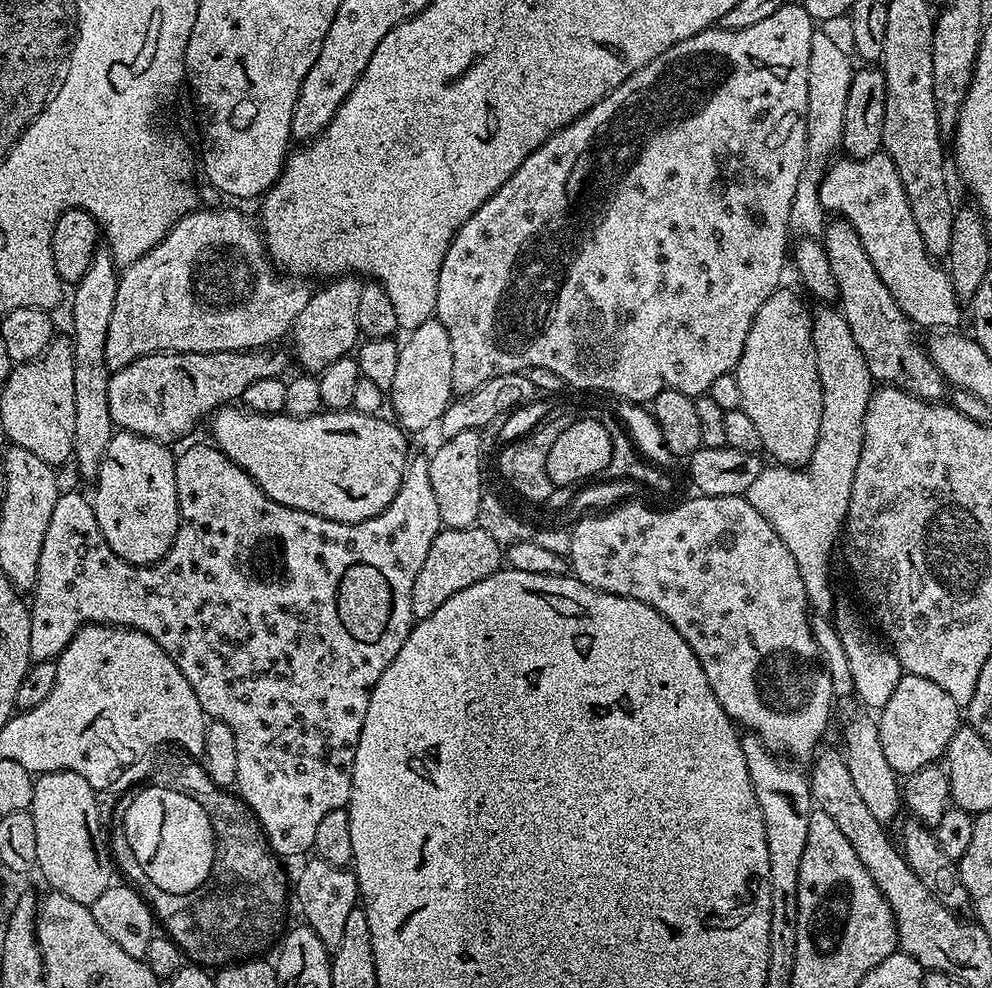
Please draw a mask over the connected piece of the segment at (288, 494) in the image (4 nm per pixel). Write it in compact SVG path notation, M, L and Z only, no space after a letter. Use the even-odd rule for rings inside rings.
M223 406L217 408L211 413L212 420L212 437L211 443L219 448L221 452L229 456L232 461L240 468L244 468L251 474L256 485L268 495L274 502L278 502L287 508L294 510L302 510L309 512L315 516L320 516L324 520L333 520L334 522L342 522L343 524L357 524L363 520L374 518L382 510L386 510L386 506L390 506L392 499L398 494L398 490L404 481L404 474L408 471L410 463L410 455L408 456L408 440L403 428L391 419L383 420L383 415L367 416L355 410L345 410L342 412L333 412L331 410L321 410L315 416L307 416L306 418L294 418L287 414L265 414L263 412L249 412L243 406Z

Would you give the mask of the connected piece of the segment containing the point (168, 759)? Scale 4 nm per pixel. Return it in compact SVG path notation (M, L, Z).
M164 756L152 768L151 787L178 790L178 794L186 794L186 798L194 798L202 810L206 810L206 818L210 818L210 826L214 834L214 850L216 857L212 869L204 884L198 888L196 894L184 894L184 908L186 912L161 914L159 923L164 925L163 931L180 948L189 961L200 966L227 966L243 962L264 954L268 947L275 945L285 931L284 903L290 900L290 876L284 873L281 857L273 852L268 844L268 836L258 822L258 818L248 809L247 804L239 795L220 788L211 780L199 763L191 759L179 760L176 756Z

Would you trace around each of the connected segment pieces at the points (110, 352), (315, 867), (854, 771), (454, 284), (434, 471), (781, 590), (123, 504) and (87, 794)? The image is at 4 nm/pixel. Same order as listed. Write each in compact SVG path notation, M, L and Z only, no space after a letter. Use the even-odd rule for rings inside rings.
M220 208L217 212L203 212L203 210L190 212L182 217L156 246L119 273L118 290L114 294L114 314L110 314L110 330L106 330L104 361L109 369L115 370L155 352L246 352L275 345L275 340L280 340L283 336L285 339L289 335L294 318L302 314L306 302L312 297L313 289L307 288L304 284L307 283L303 279L285 278L277 271L272 261L268 259L264 237L254 223L253 217L251 220L250 217L243 216L236 208Z
M308 858L303 861L300 873L294 876L294 904L304 911L303 923L322 938L330 950L335 950L342 942L346 927L346 917L350 910L358 907L358 885L355 871L348 868L330 866L330 862L319 858ZM312 859L312 860L308 860ZM308 860L308 861L307 861Z
M850 710L840 716L844 732L842 755L850 770L850 778L854 778L854 787L858 789L863 804L870 809L870 814L874 814L874 818L878 818L880 824L888 826L891 825L891 820L902 812L902 784L890 762L886 762L886 754L882 754L879 723L873 717L871 720L868 717L871 715L867 711L859 711L855 714Z
M785 2L782 10L774 10L770 18L765 18L763 22L757 22L754 26L746 26L746 30L730 30L713 26L694 34L694 38L686 38L686 42L678 42L666 54L654 58L642 70L635 72L622 86L618 86L602 102L598 102L589 112L584 112L573 124L568 124L561 132L555 132L544 145L538 150L534 150L514 170L514 174L501 186L470 218L462 227L456 231L456 237L450 242L450 246L444 255L442 270L438 274L438 298L436 299L435 319L446 326L446 334L450 334L450 354L454 358L454 370L452 371L452 391L456 394L467 394L478 390L490 378L498 378L502 374L511 372L523 373L534 366L542 366L542 370L550 370L558 374L558 378L564 380L565 385L576 388L593 388L596 392L609 392L612 396L618 397L621 401L632 401L633 404L647 405L662 390L678 390L682 394L693 398L705 395L711 389L713 382L722 378L722 374L732 372L736 364L742 358L742 350L746 346L746 334L750 334L750 326L766 298L781 287L780 275L784 273L786 267L786 257L790 252L790 229L788 219L790 218L790 202L794 202L794 190L798 190L798 178L802 178L804 162L808 159L806 142L808 141L808 115L806 106L808 105L808 79L810 78L810 38L814 31L814 21L810 14L804 9L803 3Z
M463 432L454 434L449 440L441 439L440 445L427 457L430 486L434 486L434 499L438 502L438 514L444 528L470 528L478 518L478 502L484 497L484 460L480 457L480 432Z
M696 494L693 497L693 500L688 500L677 508L668 508L665 512L651 512L640 504L634 504L635 502L624 502L599 514L588 514L577 519L580 521L570 528L572 541L566 555L570 561L571 575L595 592L609 592L615 596L630 598L658 610L658 614L666 617L670 626L674 626L674 630L678 630L678 634L686 638L686 646L694 650L694 658L698 658L702 674L706 674L706 682L710 682L710 690L714 690L714 698L718 698L719 705L722 706L722 710L726 710L730 719L741 729L759 736L769 752L791 758L793 761L807 761L821 747L820 739L823 738L824 731L828 728L828 719L832 716L834 693L832 679L820 662L820 651L814 642L806 586L802 582L802 574L798 574L798 562L794 562L790 550L786 550L786 542L782 542L782 538L774 534L774 526L770 526L770 522L766 522L766 518L762 518L762 514L758 514L758 510L754 510L754 506L750 506L750 502L744 496Z
M123 430L113 435L100 463L94 487L94 507L102 538L126 562L147 566L170 550L180 525L180 503L176 493L176 461L167 443L135 436Z
M45 772L35 777L30 809L38 845L36 868L44 875L47 887L89 906L114 882L112 860L100 829L96 796L97 789L92 788L82 774Z

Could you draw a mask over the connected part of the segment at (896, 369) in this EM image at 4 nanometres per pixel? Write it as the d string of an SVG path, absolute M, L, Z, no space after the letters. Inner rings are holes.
M832 218L822 229L822 243L826 250L826 258L830 258L830 274L834 274L834 282L838 282L840 299L838 307L846 318L846 326L850 326L850 334L854 334L854 342L858 342L858 350L862 350L862 358L866 358L866 366L870 370L873 381L884 386L901 388L919 400L939 401L946 389L944 376L930 362L927 351L916 341L914 325L907 314L894 302L894 294L886 290L886 282L878 278L878 270L874 270L874 262L870 262L870 254L866 254L866 246L862 246L862 238L843 218Z

